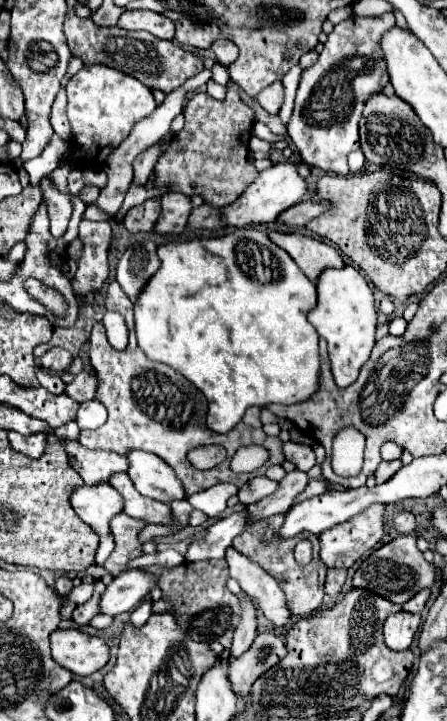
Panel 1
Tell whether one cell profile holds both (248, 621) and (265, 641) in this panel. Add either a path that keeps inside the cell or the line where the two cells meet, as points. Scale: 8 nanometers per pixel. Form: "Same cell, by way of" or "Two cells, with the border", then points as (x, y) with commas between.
Two cells, with the border (231, 657), (239, 658), (244, 654), (252, 646), (252, 642), (254, 642), (259, 634)

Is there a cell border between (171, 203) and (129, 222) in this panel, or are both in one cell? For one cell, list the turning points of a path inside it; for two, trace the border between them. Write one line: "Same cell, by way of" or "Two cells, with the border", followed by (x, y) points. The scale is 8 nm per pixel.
Two cells, with the border (153, 231), (162, 209), (161, 197)

